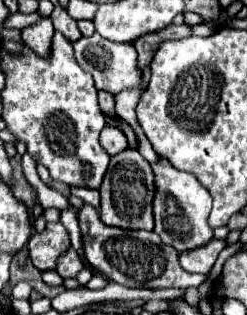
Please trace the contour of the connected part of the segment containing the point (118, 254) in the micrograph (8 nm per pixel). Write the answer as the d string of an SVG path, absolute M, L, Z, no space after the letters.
M83 206L79 210L79 226L85 240L85 254L89 264L117 284L123 284L127 288L187 288L199 286L207 280L203 274L185 272L179 264L179 252L163 244L155 232L105 226L99 218L99 212L91 206Z

